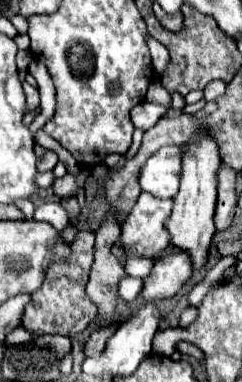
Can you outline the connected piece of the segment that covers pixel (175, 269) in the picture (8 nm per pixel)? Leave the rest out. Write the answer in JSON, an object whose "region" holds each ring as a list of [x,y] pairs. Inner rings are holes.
{"region":[[[186,252],[162,256],[156,260],[152,272],[144,278],[144,288],[140,296],[146,300],[172,298],[190,280],[190,276],[192,260]]]}

